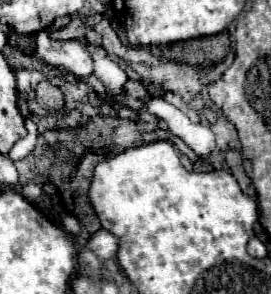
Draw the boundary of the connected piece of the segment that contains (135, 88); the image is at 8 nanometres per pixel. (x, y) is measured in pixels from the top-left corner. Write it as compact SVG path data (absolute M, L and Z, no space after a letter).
M128 80L120 92L120 96L132 96L136 100L142 100L146 96L146 88L142 86L142 82L134 82L134 80Z

